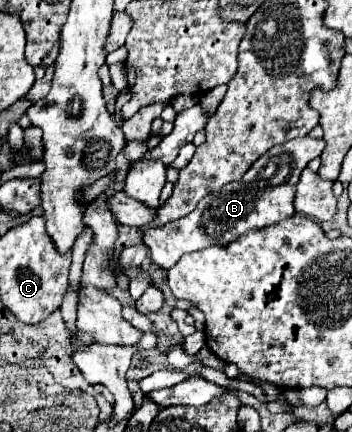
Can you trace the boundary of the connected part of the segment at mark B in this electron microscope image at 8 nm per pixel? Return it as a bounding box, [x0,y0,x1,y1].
[142,136,324,270]

